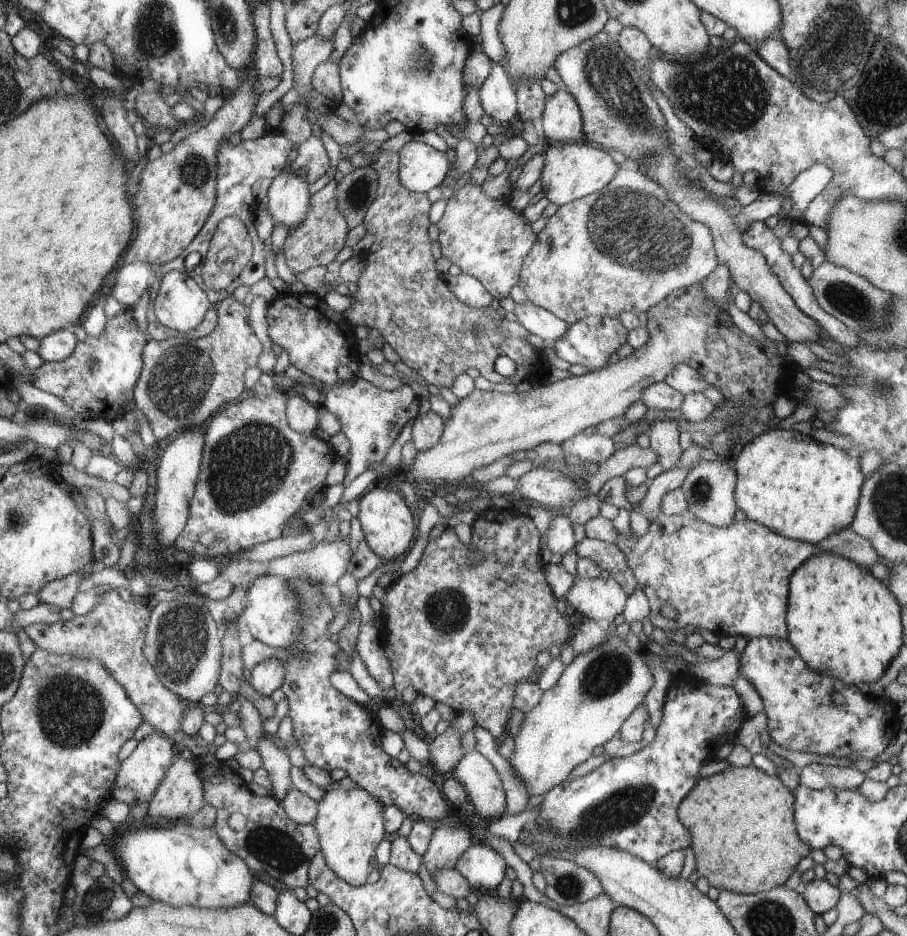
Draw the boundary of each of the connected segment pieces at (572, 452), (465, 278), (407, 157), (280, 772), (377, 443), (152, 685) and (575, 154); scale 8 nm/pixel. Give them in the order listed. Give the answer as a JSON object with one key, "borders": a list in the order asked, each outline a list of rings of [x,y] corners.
{"borders":[[[[585,432],[574,434],[572,438],[565,440],[561,447],[563,448],[563,456],[576,456],[580,460],[586,462],[594,462],[599,465],[606,462],[615,452],[614,442],[606,435],[589,435]]],[[[460,273],[457,276],[447,275],[453,293],[469,307],[484,309],[491,306],[492,295],[486,286],[474,275]]],[[[409,141],[399,151],[402,186],[415,193],[427,194],[440,188],[448,176],[448,154],[420,141]]],[[[264,729],[261,730],[261,737],[255,749],[262,758],[262,767],[269,772],[271,790],[268,792],[270,796],[281,802],[285,794],[293,788],[290,759],[281,748],[274,745]]],[[[358,376],[348,382],[336,381],[327,388],[325,394],[326,399],[321,408],[338,418],[341,431],[351,444],[350,454],[345,460],[350,467],[346,474],[345,485],[350,484],[354,478],[367,470],[370,463],[384,460],[390,446],[400,436],[402,428],[415,420],[420,405],[420,397],[412,391],[407,381],[400,390],[385,391]]],[[[104,589],[99,603],[88,614],[51,624],[34,623],[24,628],[24,632],[36,648],[59,655],[98,659],[120,686],[128,691],[134,706],[144,716],[144,722],[155,728],[156,732],[171,738],[176,745],[185,746],[189,750],[197,742],[180,728],[185,711],[184,701],[166,688],[156,668],[146,658],[144,648],[151,612],[152,602],[149,600],[133,598],[126,602],[117,589]]],[[[565,142],[546,147],[543,152],[544,162],[540,175],[544,197],[549,202],[561,207],[569,202],[588,196],[604,188],[619,171],[608,150],[585,142]]]]}

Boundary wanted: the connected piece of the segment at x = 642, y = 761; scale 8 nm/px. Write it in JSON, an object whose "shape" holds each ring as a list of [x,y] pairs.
{"shape":[[[692,674],[672,675],[654,742],[629,757],[612,757],[587,775],[566,780],[549,790],[534,824],[554,830],[570,843],[620,849],[651,865],[671,852],[687,849],[691,838],[678,818],[677,808],[702,778],[700,767],[704,760],[714,758],[724,744],[733,743],[747,717],[743,702],[732,687],[711,685]]]}

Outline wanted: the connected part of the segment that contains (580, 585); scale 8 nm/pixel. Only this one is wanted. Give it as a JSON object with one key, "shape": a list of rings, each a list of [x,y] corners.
{"shape":[[[576,576],[564,600],[568,600],[571,612],[582,612],[589,619],[611,627],[614,618],[623,614],[628,597],[612,578],[604,580],[598,576],[583,579]]]}

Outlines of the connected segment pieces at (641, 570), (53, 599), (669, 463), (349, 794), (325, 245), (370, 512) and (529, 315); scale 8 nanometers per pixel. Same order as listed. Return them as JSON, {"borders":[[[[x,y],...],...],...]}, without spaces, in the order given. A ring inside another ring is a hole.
{"borders":[[[[686,510],[677,515],[660,513],[656,518],[651,520],[646,534],[637,536],[632,532],[630,536],[626,537],[624,534],[620,533],[615,540],[615,545],[625,556],[630,570],[636,577],[637,586],[642,589],[642,592],[644,592],[646,598],[649,600],[650,610],[648,613],[648,620],[652,622],[654,628],[660,628],[660,630],[668,632],[684,628],[685,626],[694,626],[694,628],[704,628],[704,630],[708,630],[708,632],[713,632],[720,638],[725,636],[746,636],[746,638],[750,639],[760,637],[786,639],[788,629],[785,616],[790,575],[803,562],[806,562],[806,560],[817,552],[815,545],[783,537],[780,533],[776,533],[773,530],[766,528],[766,526],[762,526],[761,524],[758,524],[758,522],[751,521],[750,519],[747,519],[744,522],[734,521],[729,527],[718,528],[702,522],[699,518],[696,518],[690,510]],[[664,604],[670,604],[670,606],[676,610],[677,614],[675,619],[668,619],[662,614],[662,611],[660,610],[662,610]]],[[[81,569],[76,573],[69,574],[68,577],[50,581],[45,588],[36,596],[46,604],[52,604],[58,610],[71,608],[74,595],[80,591],[80,585],[86,570]]],[[[656,420],[647,434],[650,439],[650,448],[657,454],[658,462],[662,470],[669,471],[677,467],[683,451],[678,442],[679,425],[678,420],[659,421]]],[[[339,785],[324,793],[317,803],[317,821],[313,825],[321,839],[320,852],[325,855],[325,862],[344,882],[362,886],[371,872],[374,850],[385,839],[383,804],[360,786],[347,790]]],[[[334,179],[314,193],[309,201],[307,217],[298,226],[289,228],[282,246],[285,262],[294,274],[320,266],[320,264],[330,264],[332,260],[335,260],[336,254],[344,248],[346,234],[348,234],[348,222],[339,210]]],[[[372,488],[362,494],[358,502],[358,520],[363,528],[363,535],[374,554],[377,554],[384,562],[388,560],[398,561],[402,554],[412,546],[416,524],[410,508],[406,506],[404,498],[388,488]]],[[[530,301],[515,304],[513,313],[517,321],[528,330],[529,334],[536,334],[550,344],[562,338],[570,326],[549,310]]]]}

